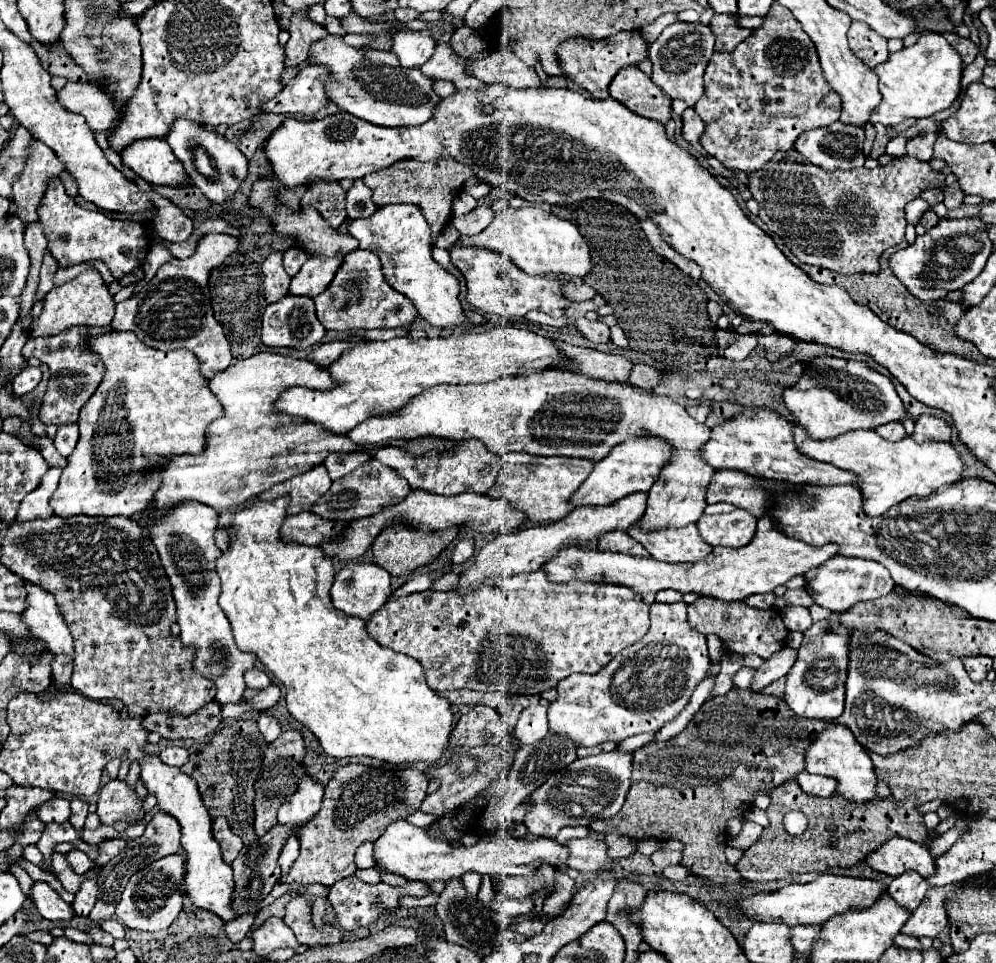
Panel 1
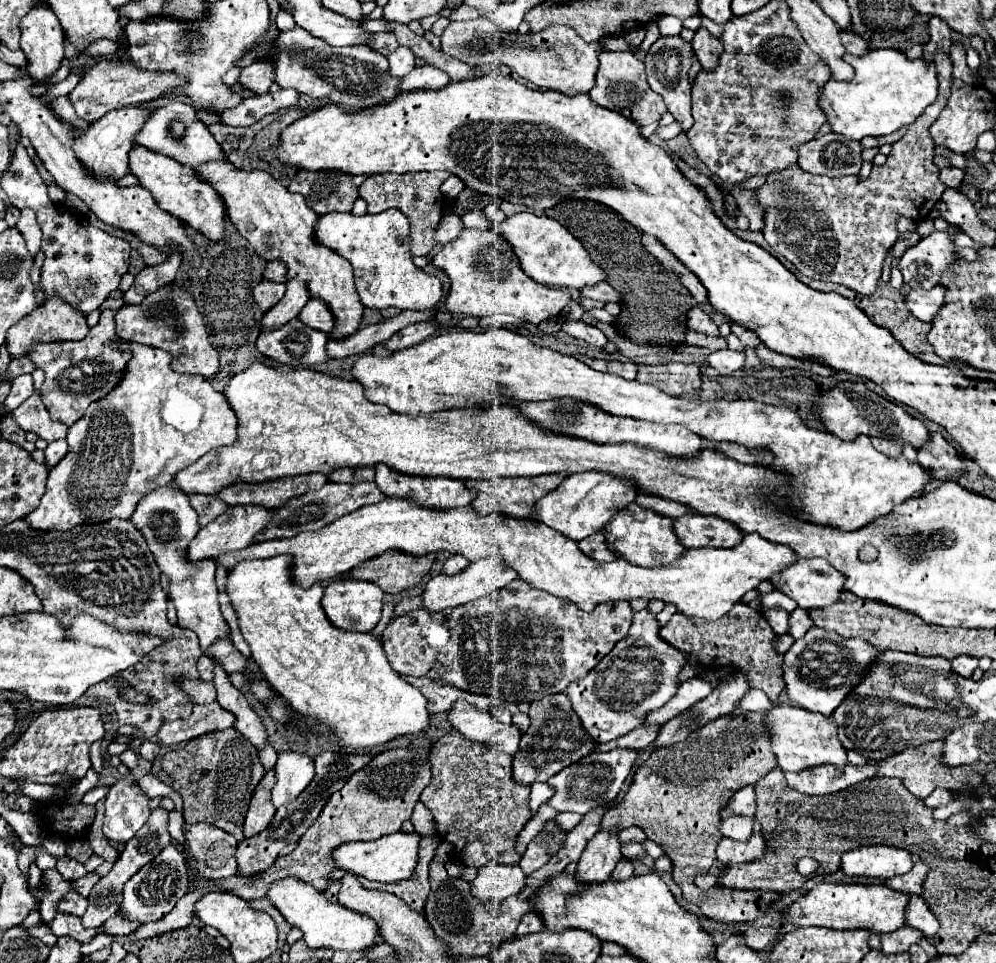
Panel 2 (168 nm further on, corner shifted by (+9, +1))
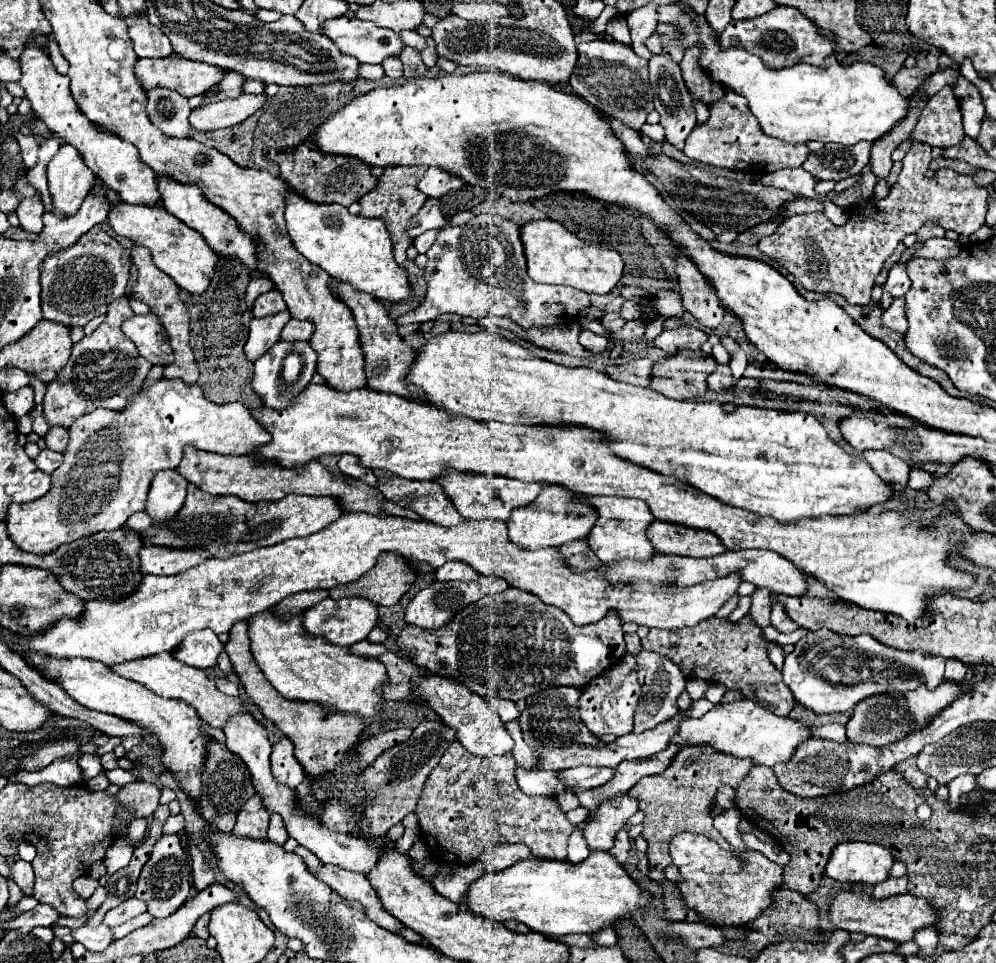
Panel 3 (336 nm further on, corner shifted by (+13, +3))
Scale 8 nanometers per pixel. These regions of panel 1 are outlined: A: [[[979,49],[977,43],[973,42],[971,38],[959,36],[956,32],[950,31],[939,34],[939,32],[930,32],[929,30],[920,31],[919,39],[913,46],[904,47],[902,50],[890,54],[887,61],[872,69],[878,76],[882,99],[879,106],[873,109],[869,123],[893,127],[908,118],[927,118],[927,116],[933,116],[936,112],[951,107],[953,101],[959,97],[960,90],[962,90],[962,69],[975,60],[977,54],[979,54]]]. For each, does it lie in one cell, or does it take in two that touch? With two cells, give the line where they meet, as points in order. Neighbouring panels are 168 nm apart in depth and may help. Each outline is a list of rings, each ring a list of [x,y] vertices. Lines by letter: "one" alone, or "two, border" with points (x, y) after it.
A: two, border (944, 34), (946, 40), (960, 56), (963, 66)

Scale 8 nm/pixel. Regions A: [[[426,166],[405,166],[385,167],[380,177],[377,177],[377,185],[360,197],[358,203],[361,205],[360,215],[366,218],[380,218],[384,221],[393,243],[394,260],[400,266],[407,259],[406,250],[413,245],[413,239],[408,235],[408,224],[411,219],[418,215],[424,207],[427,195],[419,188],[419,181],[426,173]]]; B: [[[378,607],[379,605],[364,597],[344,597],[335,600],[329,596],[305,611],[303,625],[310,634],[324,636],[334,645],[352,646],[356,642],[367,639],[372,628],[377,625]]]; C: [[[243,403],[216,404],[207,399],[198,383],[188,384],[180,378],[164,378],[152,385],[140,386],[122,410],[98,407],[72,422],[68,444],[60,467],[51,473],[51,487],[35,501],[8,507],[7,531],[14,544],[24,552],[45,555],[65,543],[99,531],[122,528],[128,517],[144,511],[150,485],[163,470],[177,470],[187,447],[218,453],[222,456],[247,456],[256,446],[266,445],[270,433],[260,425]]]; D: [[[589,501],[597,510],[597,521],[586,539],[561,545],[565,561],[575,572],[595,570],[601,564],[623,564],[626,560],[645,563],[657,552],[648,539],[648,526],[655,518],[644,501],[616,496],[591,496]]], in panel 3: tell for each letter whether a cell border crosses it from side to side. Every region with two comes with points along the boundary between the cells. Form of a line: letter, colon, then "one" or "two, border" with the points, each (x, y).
A: one
B: one
C: one
D: two, border (586, 539), (591, 550), (602, 562)

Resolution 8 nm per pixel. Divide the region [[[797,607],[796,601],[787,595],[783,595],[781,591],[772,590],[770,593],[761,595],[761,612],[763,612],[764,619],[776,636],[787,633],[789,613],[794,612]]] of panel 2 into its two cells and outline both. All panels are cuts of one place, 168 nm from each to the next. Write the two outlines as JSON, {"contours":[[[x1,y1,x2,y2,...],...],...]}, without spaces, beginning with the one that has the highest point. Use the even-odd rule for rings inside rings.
{"contours":[[[772,590,770,593,761,595,761,612,768,610,784,610,792,613,797,607,796,601,790,599,787,595,783,595,781,591]],[[768,610,763,611,764,619,772,629,772,632,777,635,786,634,789,628,789,612,784,610]]]}

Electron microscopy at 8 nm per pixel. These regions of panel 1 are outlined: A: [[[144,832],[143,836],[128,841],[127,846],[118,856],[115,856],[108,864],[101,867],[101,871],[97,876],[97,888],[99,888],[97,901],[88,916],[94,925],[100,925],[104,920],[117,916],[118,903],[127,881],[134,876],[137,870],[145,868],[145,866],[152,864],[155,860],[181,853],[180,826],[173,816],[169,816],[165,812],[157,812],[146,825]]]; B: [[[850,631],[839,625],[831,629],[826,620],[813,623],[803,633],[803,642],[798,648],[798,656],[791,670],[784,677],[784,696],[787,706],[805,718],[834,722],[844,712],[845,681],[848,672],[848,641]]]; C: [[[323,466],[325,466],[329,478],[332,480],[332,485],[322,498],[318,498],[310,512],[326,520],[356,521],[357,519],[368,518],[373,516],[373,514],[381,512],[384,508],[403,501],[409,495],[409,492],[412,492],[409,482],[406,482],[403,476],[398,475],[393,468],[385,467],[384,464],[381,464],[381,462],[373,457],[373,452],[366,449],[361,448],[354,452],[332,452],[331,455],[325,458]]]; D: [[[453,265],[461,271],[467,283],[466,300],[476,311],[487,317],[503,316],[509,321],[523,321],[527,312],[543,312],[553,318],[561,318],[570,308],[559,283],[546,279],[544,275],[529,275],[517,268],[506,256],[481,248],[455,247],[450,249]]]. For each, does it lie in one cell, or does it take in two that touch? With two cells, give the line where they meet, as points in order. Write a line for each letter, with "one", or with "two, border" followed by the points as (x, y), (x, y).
A: one
B: one
C: two, border (372, 457), (366, 459), (347, 474), (332, 481)
D: one

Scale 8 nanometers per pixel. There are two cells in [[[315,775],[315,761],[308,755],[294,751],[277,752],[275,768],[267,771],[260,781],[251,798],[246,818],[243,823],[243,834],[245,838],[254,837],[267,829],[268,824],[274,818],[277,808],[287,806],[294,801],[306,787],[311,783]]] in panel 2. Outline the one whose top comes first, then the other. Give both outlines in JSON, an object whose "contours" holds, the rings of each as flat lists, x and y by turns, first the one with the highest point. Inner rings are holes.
{"contours":[[[294,751,277,752,275,784,271,801,276,808,294,801,311,783,315,775,315,761,308,755]],[[275,770,267,771,251,798,243,823,245,838,254,837,267,829,277,808,271,801,271,791,275,784]]]}

